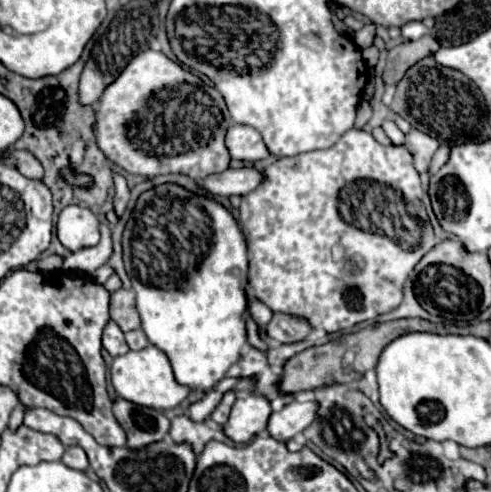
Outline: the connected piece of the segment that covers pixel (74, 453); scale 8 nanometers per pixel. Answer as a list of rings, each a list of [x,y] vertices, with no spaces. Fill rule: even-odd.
[[[69,446],[67,452],[63,454],[61,462],[67,464],[69,468],[73,468],[73,470],[87,470],[89,468],[87,454],[85,454],[85,450],[81,446]]]

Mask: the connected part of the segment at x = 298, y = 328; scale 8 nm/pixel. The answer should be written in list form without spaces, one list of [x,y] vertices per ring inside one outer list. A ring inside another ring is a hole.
[[[273,314],[267,324],[267,336],[277,340],[279,344],[291,344],[303,340],[311,332],[311,326],[303,318],[295,318],[289,314]]]

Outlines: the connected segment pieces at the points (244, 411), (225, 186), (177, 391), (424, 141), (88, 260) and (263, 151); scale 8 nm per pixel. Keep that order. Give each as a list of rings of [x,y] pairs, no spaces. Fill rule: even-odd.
[[[249,394],[247,398],[237,398],[223,432],[237,444],[249,442],[257,432],[265,430],[271,416],[271,404],[261,394]]]
[[[239,168],[239,170],[225,170],[221,174],[211,174],[209,178],[199,180],[197,184],[209,194],[209,196],[233,196],[233,194],[247,194],[259,186],[263,180],[263,174],[255,168]]]
[[[147,346],[139,352],[129,350],[127,354],[117,356],[111,366],[111,382],[119,398],[133,402],[137,406],[147,406],[155,410],[171,410],[177,404],[181,404],[191,392],[187,386],[181,386],[175,382],[171,364],[157,346]]]
[[[411,130],[407,136],[405,136],[405,146],[409,148],[409,152],[413,154],[413,162],[415,162],[415,168],[419,174],[427,174],[429,172],[429,164],[431,164],[431,158],[433,154],[437,152],[439,148],[439,140],[419,132],[419,130]]]
[[[103,224],[101,226],[101,240],[97,246],[83,248],[79,252],[73,252],[65,258],[63,270],[75,270],[79,274],[89,274],[93,276],[99,266],[103,266],[113,254],[113,240],[111,240],[111,230]]]
[[[231,126],[225,142],[231,158],[241,162],[257,162],[269,156],[261,134],[251,126]]]

